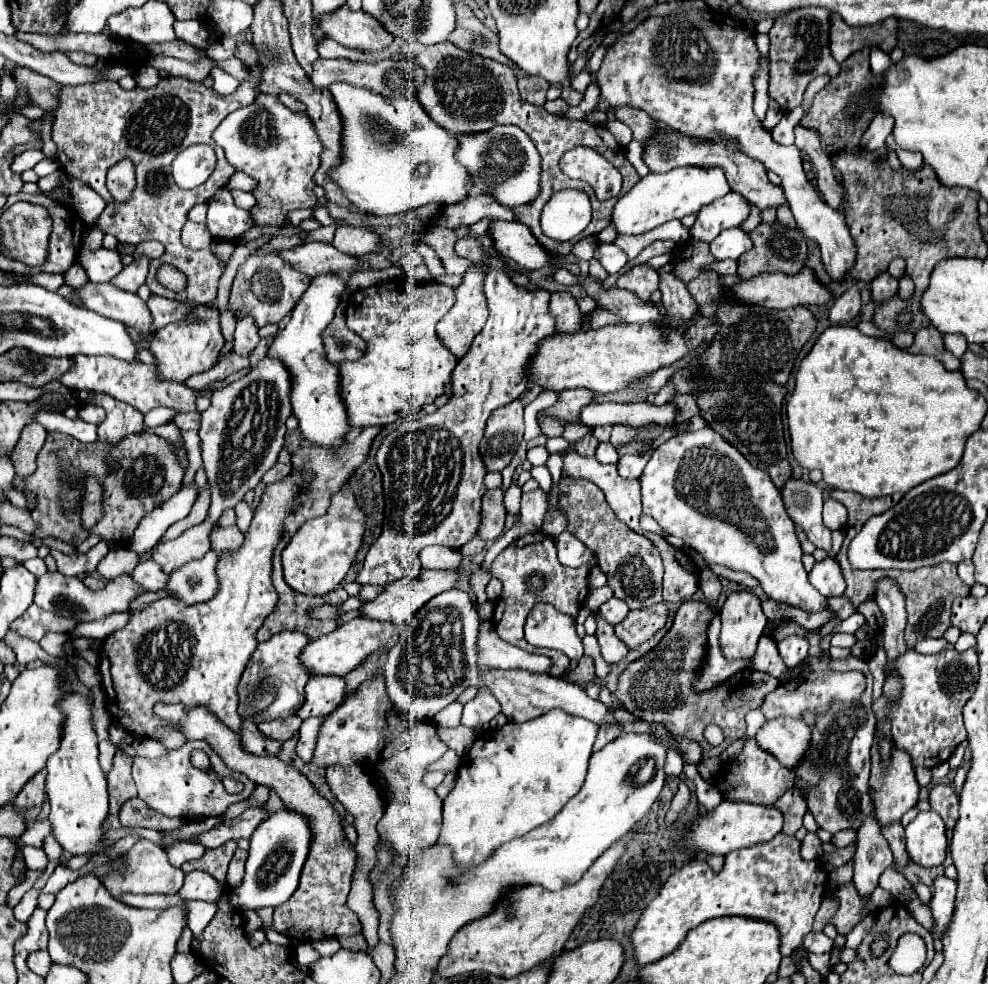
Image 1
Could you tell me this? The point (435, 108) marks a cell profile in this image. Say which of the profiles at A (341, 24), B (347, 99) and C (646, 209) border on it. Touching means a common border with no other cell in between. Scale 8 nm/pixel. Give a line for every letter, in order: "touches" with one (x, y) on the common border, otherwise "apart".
A: touches (358, 48)
B: touches (436, 122)
C: touches (622, 196)

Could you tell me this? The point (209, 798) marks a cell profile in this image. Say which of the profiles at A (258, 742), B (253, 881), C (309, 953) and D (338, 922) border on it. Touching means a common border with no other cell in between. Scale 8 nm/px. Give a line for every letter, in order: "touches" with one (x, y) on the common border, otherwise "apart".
A: apart
B: apart
C: apart
D: touches (222, 760)

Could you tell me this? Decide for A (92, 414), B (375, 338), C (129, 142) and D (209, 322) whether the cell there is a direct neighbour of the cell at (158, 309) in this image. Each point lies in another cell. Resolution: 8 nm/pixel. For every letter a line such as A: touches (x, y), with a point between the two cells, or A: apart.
A: apart
B: apart
C: touches (173, 299)
D: touches (174, 321)

